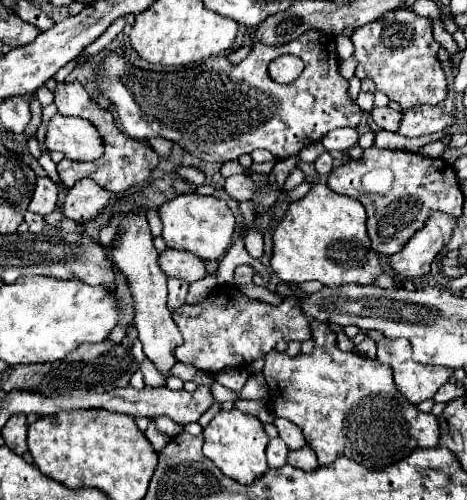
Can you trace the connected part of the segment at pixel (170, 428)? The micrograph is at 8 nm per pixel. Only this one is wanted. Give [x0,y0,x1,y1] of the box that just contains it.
[150,417,182,437]

